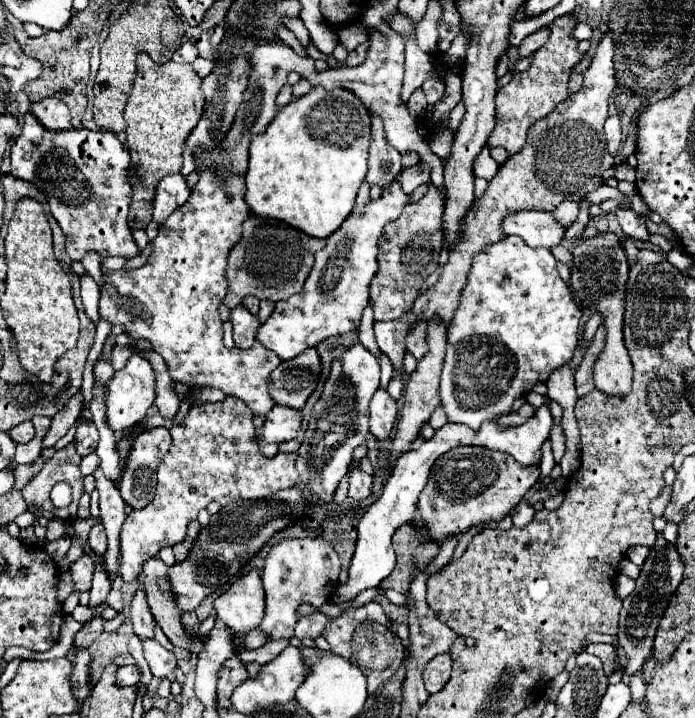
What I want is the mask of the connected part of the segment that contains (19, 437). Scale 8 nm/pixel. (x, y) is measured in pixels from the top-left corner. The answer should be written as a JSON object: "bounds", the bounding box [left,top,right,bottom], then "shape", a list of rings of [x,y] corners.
{"bounds":[9,422,35,444],"shape":[[[23,422],[23,424],[15,426],[15,428],[9,432],[9,436],[11,436],[15,442],[27,444],[29,440],[33,440],[33,436],[35,436],[35,428],[33,428],[31,422]]]}

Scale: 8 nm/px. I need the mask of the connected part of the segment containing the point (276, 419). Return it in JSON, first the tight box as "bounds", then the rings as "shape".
{"bounds":[263,406,303,444],"shape":[[[275,406],[267,414],[267,422],[263,426],[263,438],[271,444],[281,444],[297,438],[297,432],[301,430],[303,414],[299,410],[293,410],[289,406]]]}

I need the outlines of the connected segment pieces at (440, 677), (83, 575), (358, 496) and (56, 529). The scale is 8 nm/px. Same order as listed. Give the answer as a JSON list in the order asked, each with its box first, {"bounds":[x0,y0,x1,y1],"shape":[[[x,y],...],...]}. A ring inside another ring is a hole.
[{"bounds":[423,654,453,694],"shape":[[[439,654],[427,664],[427,668],[423,672],[423,682],[425,682],[425,688],[429,694],[437,694],[447,684],[447,680],[451,676],[451,664],[453,662],[451,662],[449,654]]]},{"bounds":[71,554,93,592],"shape":[[[83,554],[73,566],[71,566],[71,576],[73,576],[73,582],[75,582],[75,592],[85,592],[89,590],[89,584],[91,584],[91,578],[93,578],[93,560],[91,556]]]},{"bounds":[349,468,373,500],"shape":[[[359,468],[351,470],[351,482],[349,482],[349,498],[351,500],[365,500],[373,490],[373,476],[365,474]]]},{"bounds":[47,520,65,540],"shape":[[[51,520],[47,524],[47,540],[59,540],[65,534],[65,526],[61,520]]]}]

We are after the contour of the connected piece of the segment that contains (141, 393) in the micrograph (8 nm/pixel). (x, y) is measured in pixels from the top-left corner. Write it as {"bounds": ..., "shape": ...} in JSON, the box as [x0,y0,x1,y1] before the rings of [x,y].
{"bounds":[107,354,155,438],"shape":[[[133,354],[127,362],[127,366],[119,372],[115,372],[113,380],[107,384],[107,424],[109,428],[117,434],[117,438],[123,436],[123,430],[137,424],[139,420],[145,418],[147,410],[153,406],[155,402],[155,374],[153,374],[153,368],[151,364],[141,358],[139,354]]]}

